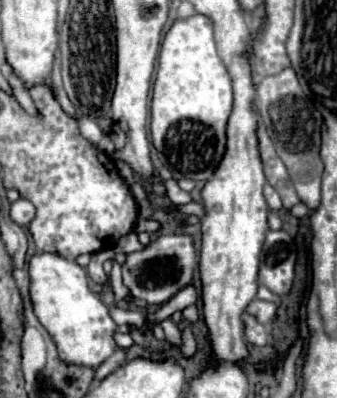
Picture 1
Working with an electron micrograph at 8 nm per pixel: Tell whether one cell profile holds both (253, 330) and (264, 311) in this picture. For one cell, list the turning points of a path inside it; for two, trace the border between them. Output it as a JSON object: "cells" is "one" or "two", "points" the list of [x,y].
{"cells":"two","points":[[245,311],[248,314],[254,316],[254,318],[256,318],[256,320],[258,320],[260,324],[270,326]]}

